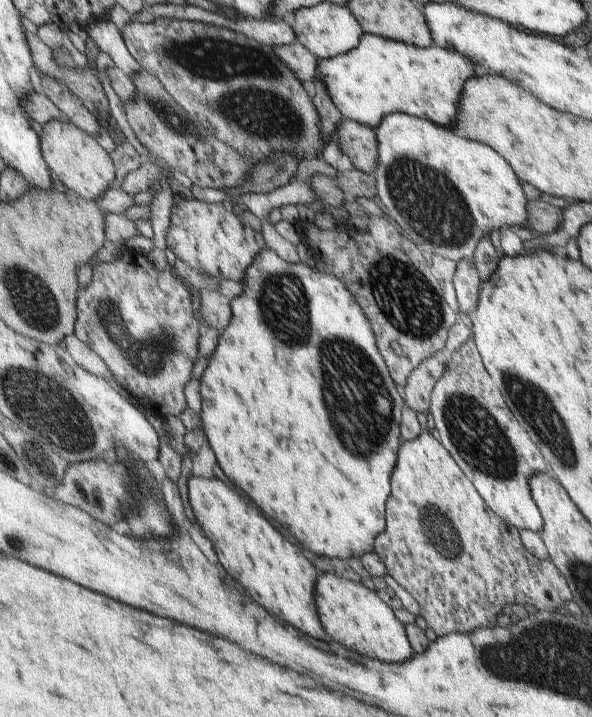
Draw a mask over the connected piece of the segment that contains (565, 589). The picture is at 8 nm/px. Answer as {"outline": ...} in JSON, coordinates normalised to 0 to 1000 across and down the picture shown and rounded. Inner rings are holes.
{"outline":[[[709,601],[701,614],[679,614],[669,646],[671,656],[662,656],[664,695],[657,695],[657,734],[649,734],[647,742],[642,742],[633,750],[630,770],[645,781],[652,799],[701,835],[708,845],[708,858],[738,888],[752,887],[755,883],[792,884],[802,876],[829,876],[833,868],[840,868],[840,859],[850,856],[850,845],[856,845],[856,842],[890,842],[907,851],[931,854],[965,837],[965,820],[953,802],[939,794],[939,788],[927,778],[921,782],[907,780],[883,763],[872,735],[855,731],[851,724],[846,724],[819,703],[802,679],[789,669],[789,664],[779,658],[779,653],[765,644],[765,639],[758,636],[755,628],[725,604]]]}

